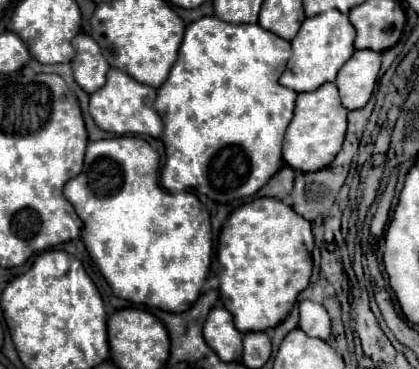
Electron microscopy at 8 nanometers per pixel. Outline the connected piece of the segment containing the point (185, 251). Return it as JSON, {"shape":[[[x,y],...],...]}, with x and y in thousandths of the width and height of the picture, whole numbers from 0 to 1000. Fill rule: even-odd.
{"shape":[[[282,369],[282,374],[253,374],[253,379],[210,385],[210,407],[205,407],[205,423],[200,423],[200,461],[196,461],[196,472],[189,472],[155,501],[150,526],[162,547],[172,547],[181,580],[191,585],[191,596],[200,607],[191,640],[196,640],[196,656],[200,656],[210,688],[220,694],[224,715],[239,726],[243,748],[253,753],[253,764],[263,770],[267,791],[282,808],[310,813],[315,824],[339,824],[339,829],[353,829],[353,835],[396,840],[396,846],[444,846],[468,818],[468,808],[477,802],[482,764],[492,759],[492,748],[496,748],[501,732],[506,699],[501,583],[458,520],[411,526],[411,520],[401,520],[401,515],[387,509],[377,499],[379,450],[382,423],[377,423],[377,412],[348,379],[339,379],[339,374],[325,374],[325,369]]]}

